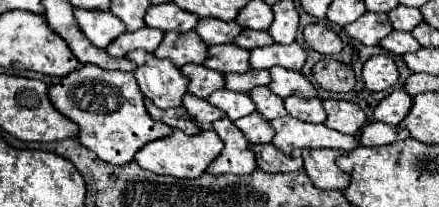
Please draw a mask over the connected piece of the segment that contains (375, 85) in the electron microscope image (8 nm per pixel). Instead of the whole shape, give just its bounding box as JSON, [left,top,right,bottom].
[362,55,398,91]

